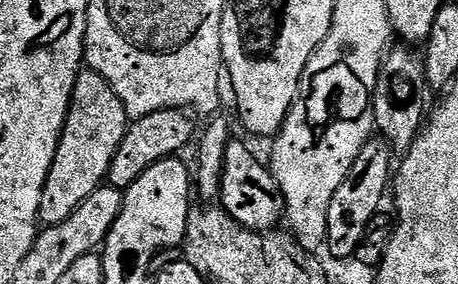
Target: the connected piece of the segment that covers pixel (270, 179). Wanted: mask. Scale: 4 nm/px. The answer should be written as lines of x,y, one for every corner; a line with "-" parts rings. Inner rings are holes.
237,138
230,139
223,154
221,171
221,191
219,204
225,213
244,228
254,228
257,232
268,232
278,227
283,220
283,201
281,191
272,172
264,163
253,157
253,152

